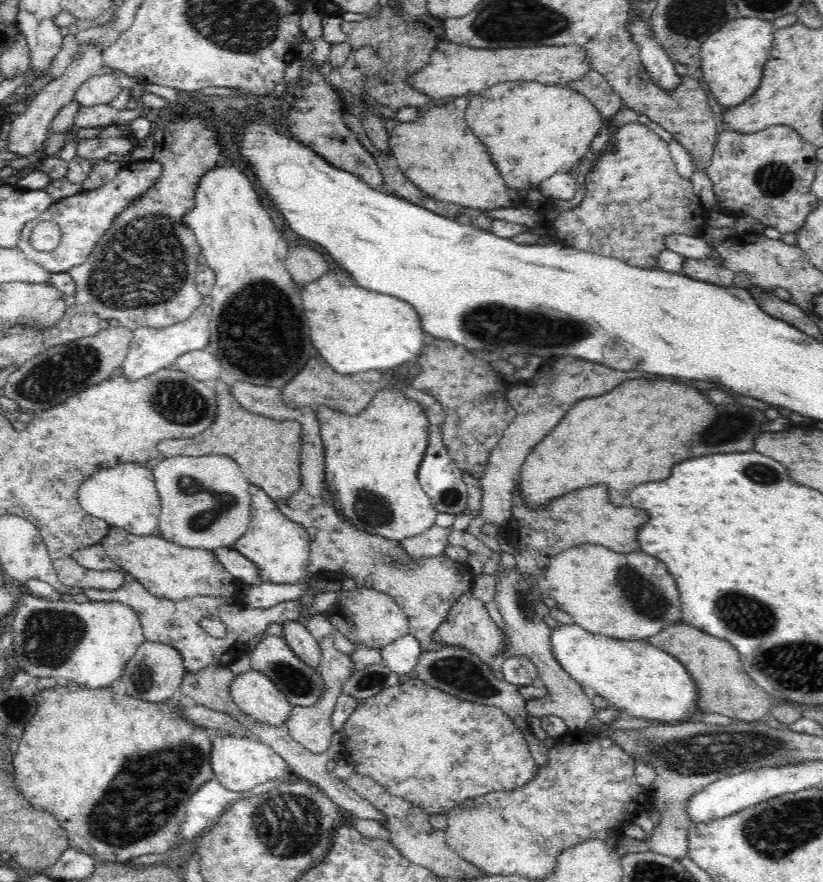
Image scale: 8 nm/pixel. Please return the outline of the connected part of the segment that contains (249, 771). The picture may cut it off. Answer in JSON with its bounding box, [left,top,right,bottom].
[210,733,293,795]

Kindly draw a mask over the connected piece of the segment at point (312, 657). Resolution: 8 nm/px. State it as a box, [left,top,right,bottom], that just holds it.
[283,620,322,670]

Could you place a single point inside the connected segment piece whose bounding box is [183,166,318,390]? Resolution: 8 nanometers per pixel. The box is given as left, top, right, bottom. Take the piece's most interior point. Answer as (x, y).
(258, 330)

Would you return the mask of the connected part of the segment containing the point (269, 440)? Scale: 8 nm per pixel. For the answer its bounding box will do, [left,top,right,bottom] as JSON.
[158,379,305,501]

